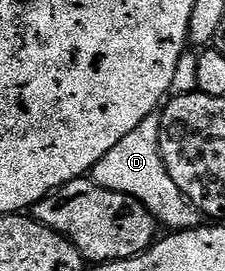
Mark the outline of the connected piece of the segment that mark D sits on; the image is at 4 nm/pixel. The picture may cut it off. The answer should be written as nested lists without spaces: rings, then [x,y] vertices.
[[[153,117],[145,118],[131,134],[120,140],[120,144],[116,144],[116,148],[112,148],[112,152],[108,152],[106,158],[96,163],[92,177],[100,188],[124,192],[140,200],[140,204],[147,206],[167,231],[195,230],[203,225],[204,216],[196,204],[192,204],[192,200],[188,200],[188,196],[176,188],[176,180],[168,176],[168,168],[160,156],[160,132]]]

